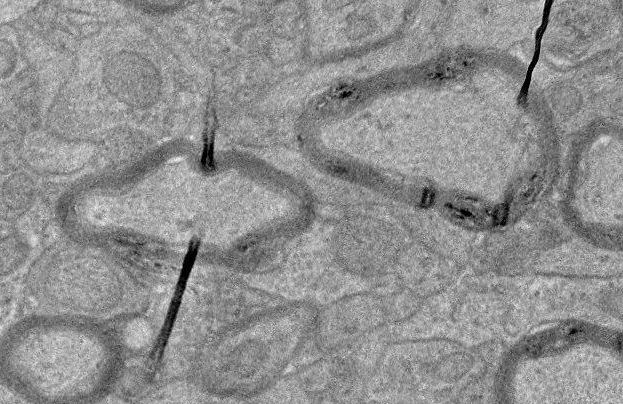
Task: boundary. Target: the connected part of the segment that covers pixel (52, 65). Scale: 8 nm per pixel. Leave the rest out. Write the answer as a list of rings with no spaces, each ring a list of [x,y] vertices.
[[[23,20],[17,25],[20,43],[23,55],[26,58],[29,67],[36,73],[36,101],[35,108],[39,117],[39,126],[46,127],[47,119],[51,106],[53,105],[61,87],[70,78],[74,70],[75,57],[73,53],[62,52],[54,48],[44,35],[35,32],[23,23]]]

